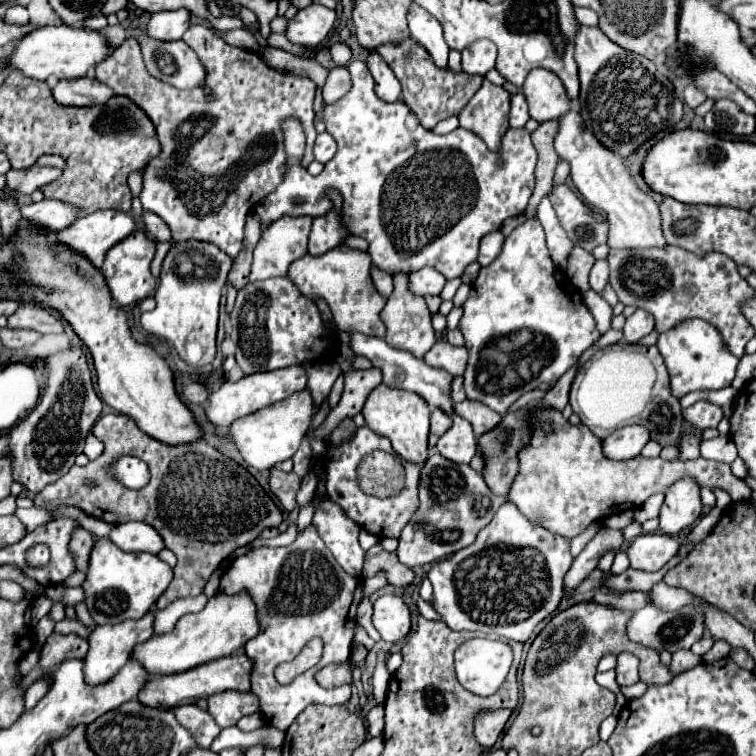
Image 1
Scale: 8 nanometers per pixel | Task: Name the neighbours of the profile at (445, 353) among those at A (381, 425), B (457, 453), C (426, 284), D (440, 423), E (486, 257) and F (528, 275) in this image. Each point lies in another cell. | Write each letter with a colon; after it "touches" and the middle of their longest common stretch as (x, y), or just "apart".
A: apart
B: apart
C: apart
D: apart
E: apart
F: touches (467, 360)

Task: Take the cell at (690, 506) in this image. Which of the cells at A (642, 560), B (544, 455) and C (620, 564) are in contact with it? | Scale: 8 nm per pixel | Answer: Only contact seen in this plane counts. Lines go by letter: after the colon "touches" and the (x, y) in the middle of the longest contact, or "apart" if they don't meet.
A: touches (666, 534)
B: touches (681, 479)
C: apart

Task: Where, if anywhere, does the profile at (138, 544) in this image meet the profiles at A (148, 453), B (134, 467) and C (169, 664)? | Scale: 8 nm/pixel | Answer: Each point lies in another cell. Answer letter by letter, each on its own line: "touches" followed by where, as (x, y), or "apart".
A: touches (148, 525)
B: apart
C: apart

